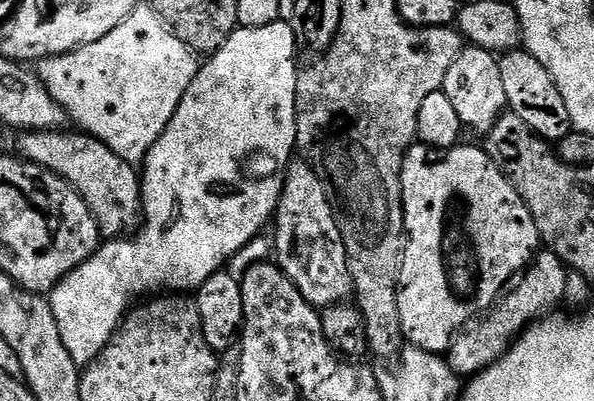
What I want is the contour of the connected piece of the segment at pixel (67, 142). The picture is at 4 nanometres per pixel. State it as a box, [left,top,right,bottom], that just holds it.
[16,130,143,241]

